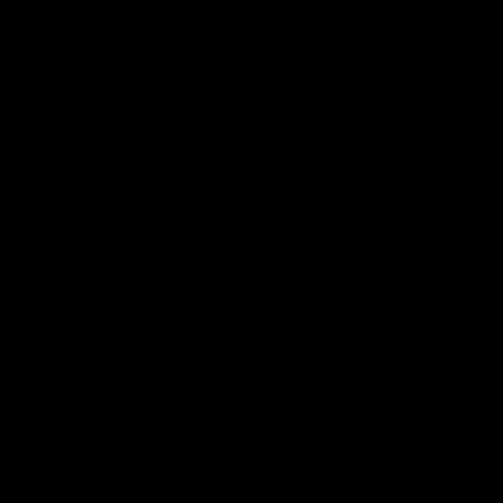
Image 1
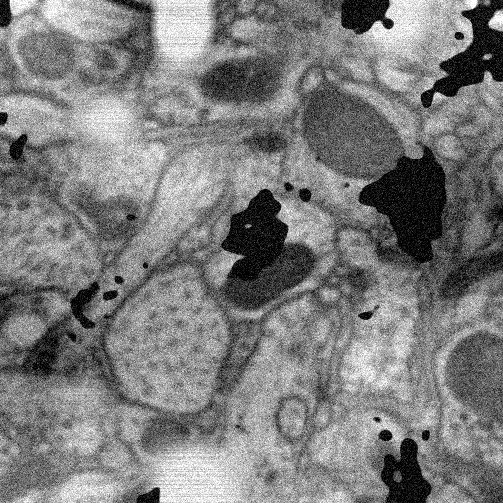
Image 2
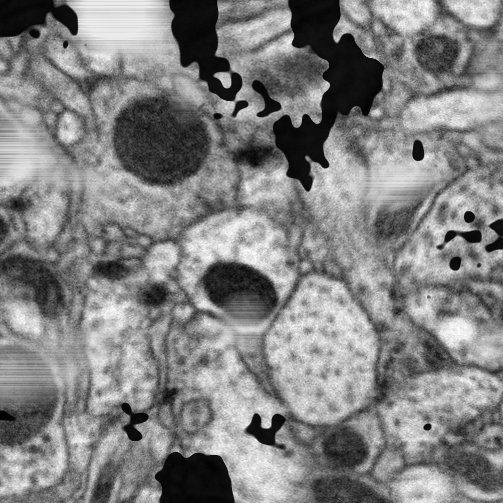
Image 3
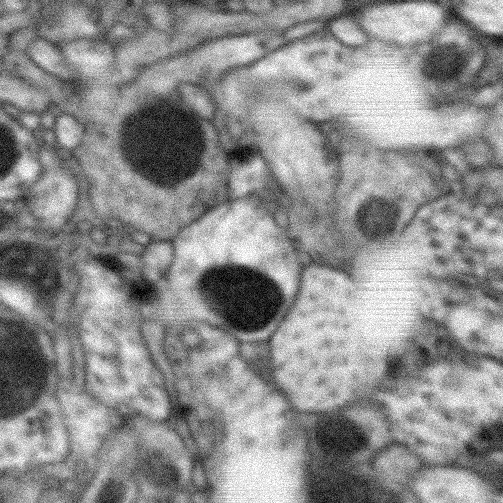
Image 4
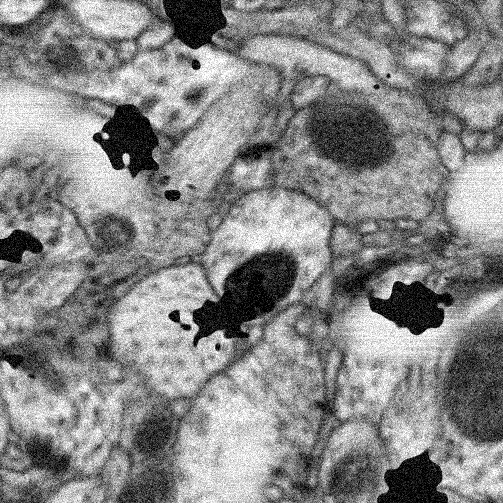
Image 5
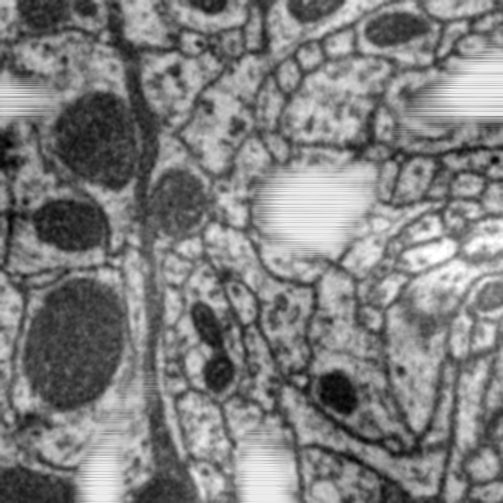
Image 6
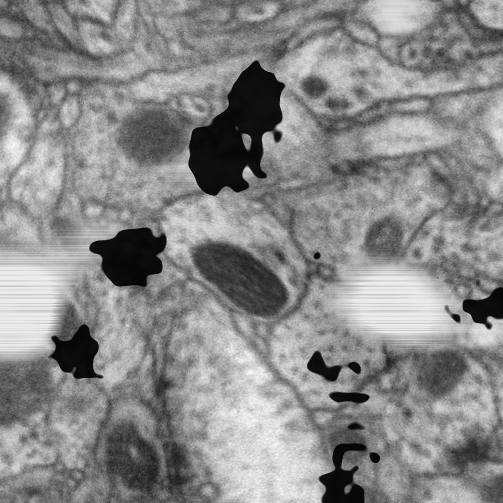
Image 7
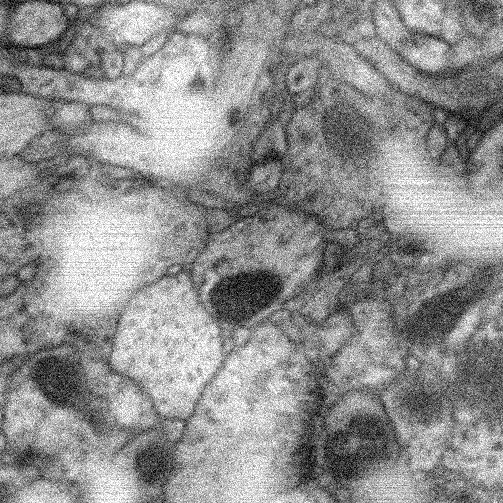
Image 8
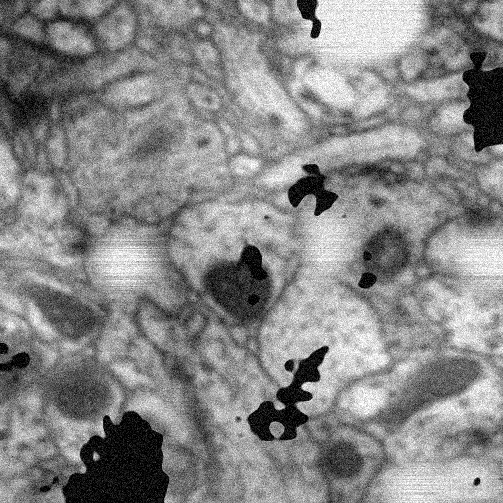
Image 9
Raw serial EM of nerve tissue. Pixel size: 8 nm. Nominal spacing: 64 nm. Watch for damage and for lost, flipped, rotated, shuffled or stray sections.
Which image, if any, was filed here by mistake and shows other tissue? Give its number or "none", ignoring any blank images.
6

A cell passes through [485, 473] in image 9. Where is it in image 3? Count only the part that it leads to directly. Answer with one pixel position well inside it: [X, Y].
[425, 487]

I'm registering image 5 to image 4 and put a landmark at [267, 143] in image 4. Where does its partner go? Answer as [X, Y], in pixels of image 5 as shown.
[227, 150]

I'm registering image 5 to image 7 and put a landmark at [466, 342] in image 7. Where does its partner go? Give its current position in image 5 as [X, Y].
[10, 337]

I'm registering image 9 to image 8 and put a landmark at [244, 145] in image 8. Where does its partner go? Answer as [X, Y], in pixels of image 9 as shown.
[269, 141]

